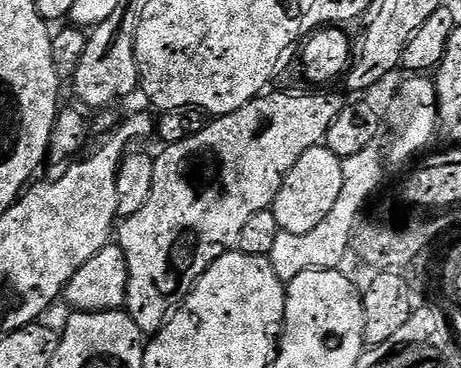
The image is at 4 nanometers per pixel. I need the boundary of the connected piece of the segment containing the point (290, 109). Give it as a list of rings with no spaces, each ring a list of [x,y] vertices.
[[[272,91],[256,96],[235,115],[213,118],[201,131],[194,133],[194,137],[169,143],[161,155],[155,156],[154,185],[150,185],[146,205],[142,205],[138,213],[127,216],[124,224],[121,222],[118,227],[118,242],[128,266],[126,310],[146,335],[158,331],[155,327],[148,327],[148,307],[156,307],[156,303],[152,303],[152,299],[140,299],[140,295],[156,295],[156,279],[160,279],[160,271],[164,271],[164,259],[168,259],[168,254],[179,244],[176,242],[187,231],[196,231],[196,243],[200,248],[193,250],[191,257],[194,265],[199,267],[209,267],[217,257],[225,254],[226,249],[235,248],[243,226],[254,213],[267,211],[273,206],[285,176],[306,151],[327,140],[334,117],[338,117],[345,106],[345,100],[340,100],[336,93],[292,95]]]

